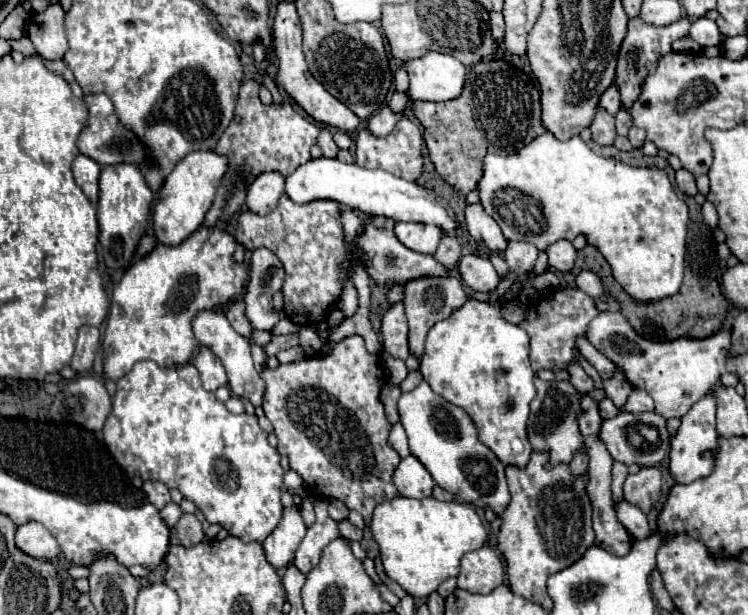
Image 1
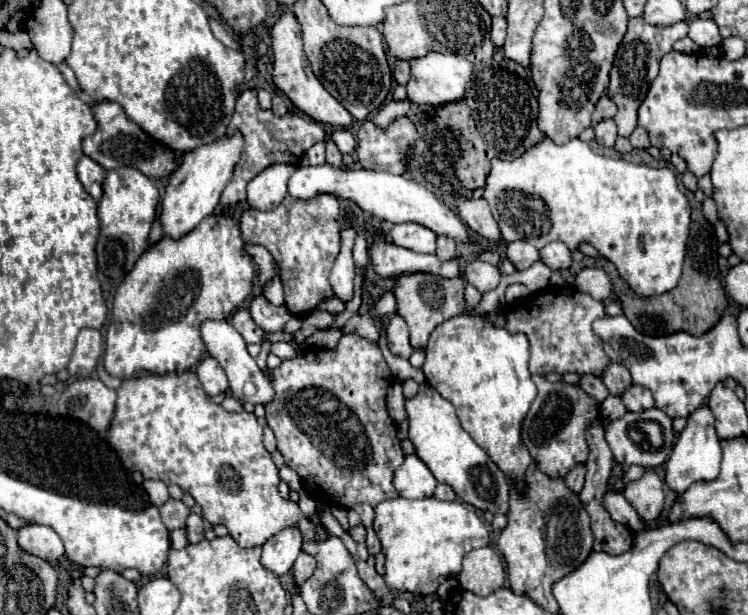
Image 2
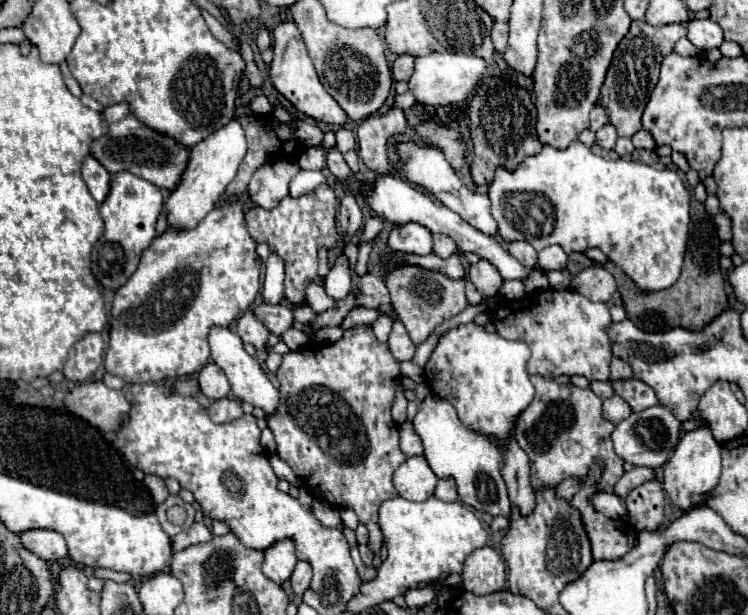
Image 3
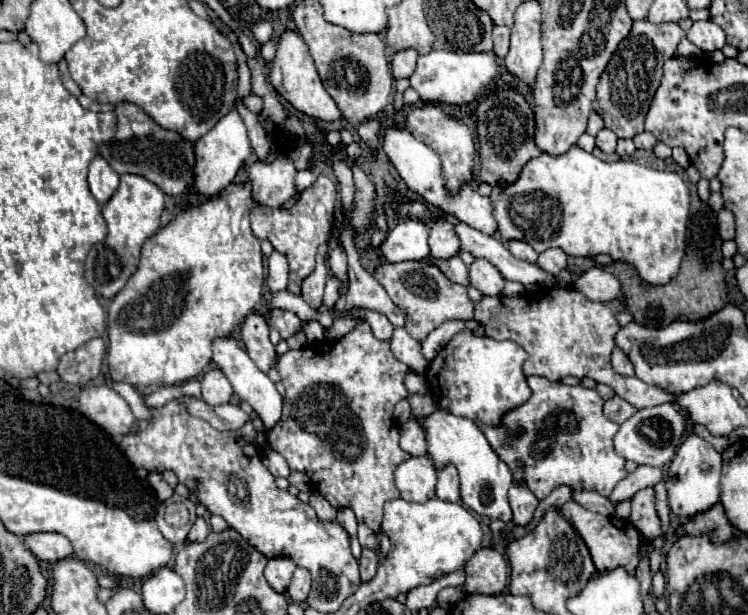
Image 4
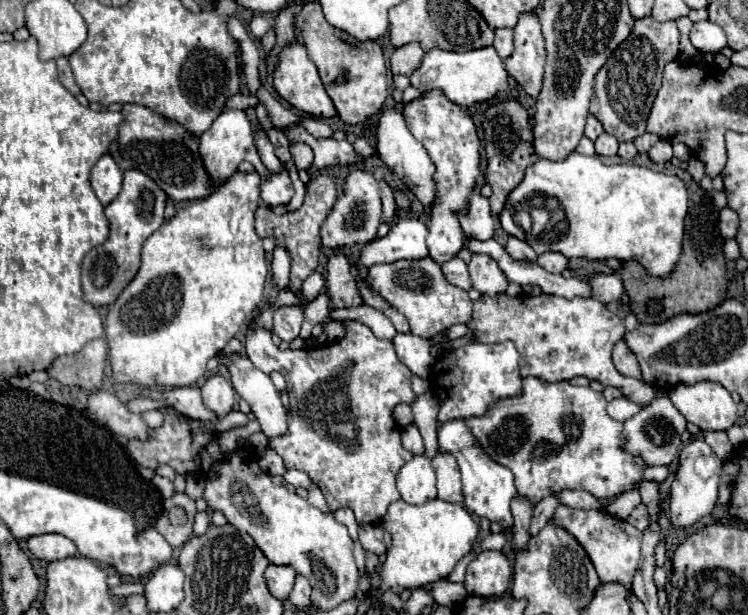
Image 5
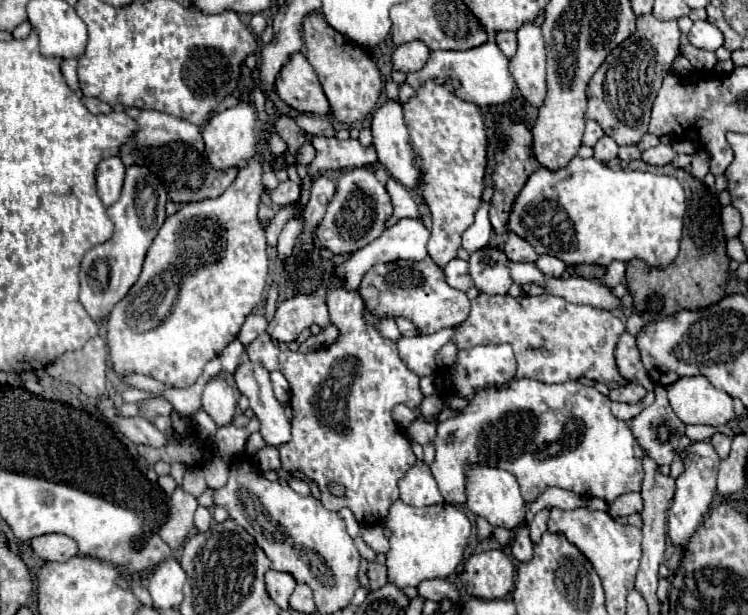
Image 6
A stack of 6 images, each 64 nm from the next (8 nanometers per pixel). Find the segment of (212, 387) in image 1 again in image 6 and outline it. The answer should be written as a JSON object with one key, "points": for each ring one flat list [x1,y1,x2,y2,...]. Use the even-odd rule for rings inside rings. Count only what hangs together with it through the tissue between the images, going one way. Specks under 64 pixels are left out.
{"points":[[224,378,210,380,202,394,202,408,216,422,216,426,232,424,234,410,236,410,234,388]]}

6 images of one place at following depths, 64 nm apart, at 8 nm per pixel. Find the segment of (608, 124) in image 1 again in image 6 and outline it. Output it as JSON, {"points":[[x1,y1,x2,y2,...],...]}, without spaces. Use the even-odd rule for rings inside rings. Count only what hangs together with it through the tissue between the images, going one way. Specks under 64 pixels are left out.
{"points":[[602,136,598,140,598,144,594,146,594,158,598,162,604,162,606,164,608,160,612,160,616,156,618,156,618,144,610,136]]}

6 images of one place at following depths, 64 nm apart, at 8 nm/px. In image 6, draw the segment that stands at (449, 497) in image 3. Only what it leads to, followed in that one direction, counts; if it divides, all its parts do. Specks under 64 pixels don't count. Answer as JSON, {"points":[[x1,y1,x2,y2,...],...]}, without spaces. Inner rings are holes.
{"points":[[512,380,506,386,486,386,476,392,470,404,460,410,456,416,438,424,436,434,436,458,430,466,432,476,438,482,440,494,448,504,466,502,466,482,468,468,480,464,502,464,502,470,510,472,518,484,526,502,530,504,536,496,548,488,558,486,570,492,576,492,584,498,600,498,612,504,618,496,640,492,642,488,642,462,634,450,632,430,624,420,618,420,610,412,610,400,602,396,596,388,588,388,580,382,564,384,542,384,538,380]]}

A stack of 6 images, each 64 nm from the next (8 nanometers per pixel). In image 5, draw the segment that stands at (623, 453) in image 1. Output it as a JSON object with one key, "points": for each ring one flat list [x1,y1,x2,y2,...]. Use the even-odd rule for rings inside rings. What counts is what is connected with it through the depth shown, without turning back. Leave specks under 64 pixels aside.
{"points":[[658,390,656,398,644,410,640,410,636,416,632,416,630,420,624,422,624,434,628,436,626,450,630,454,640,454,648,466,656,466,656,464,668,466,676,458,678,446,682,444,680,434,684,432,684,428,686,428,684,416,680,416,680,412,676,412,676,408,672,406,672,402,664,394,664,390]]}

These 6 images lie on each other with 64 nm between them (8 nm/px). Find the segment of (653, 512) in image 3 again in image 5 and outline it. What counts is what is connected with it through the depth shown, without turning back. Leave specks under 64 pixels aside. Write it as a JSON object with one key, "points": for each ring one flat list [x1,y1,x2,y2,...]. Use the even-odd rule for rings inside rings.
{"points":[[640,504,628,518,626,518,626,522,630,522,632,526,636,526,638,530,644,530,644,528,648,528,648,512,646,512,646,508,644,508,644,504]]}

